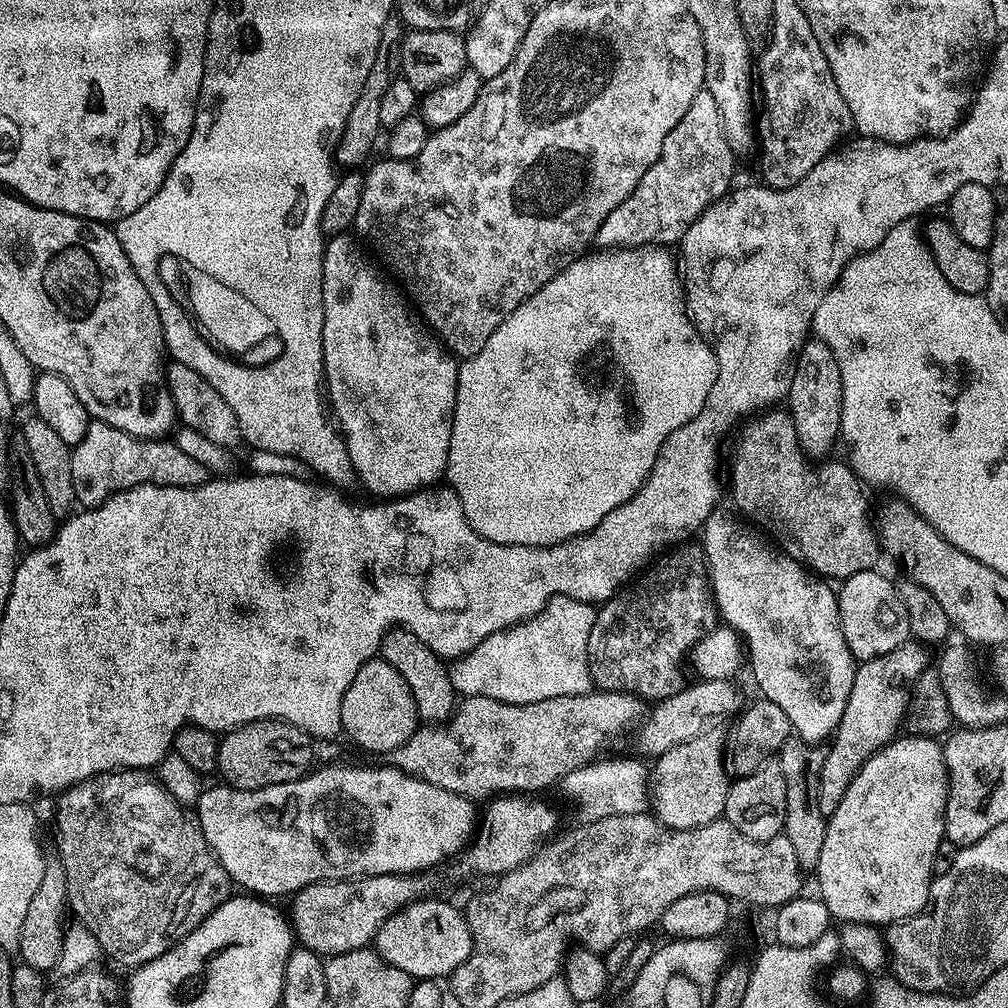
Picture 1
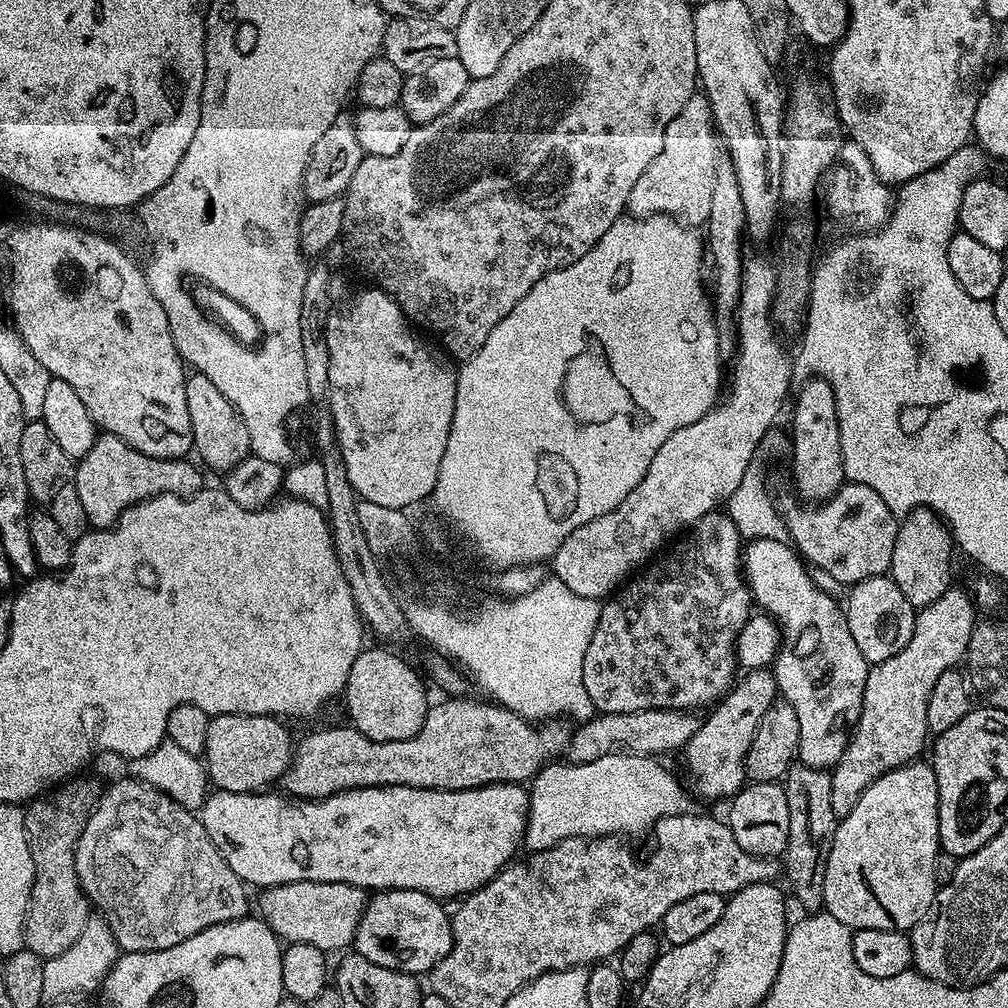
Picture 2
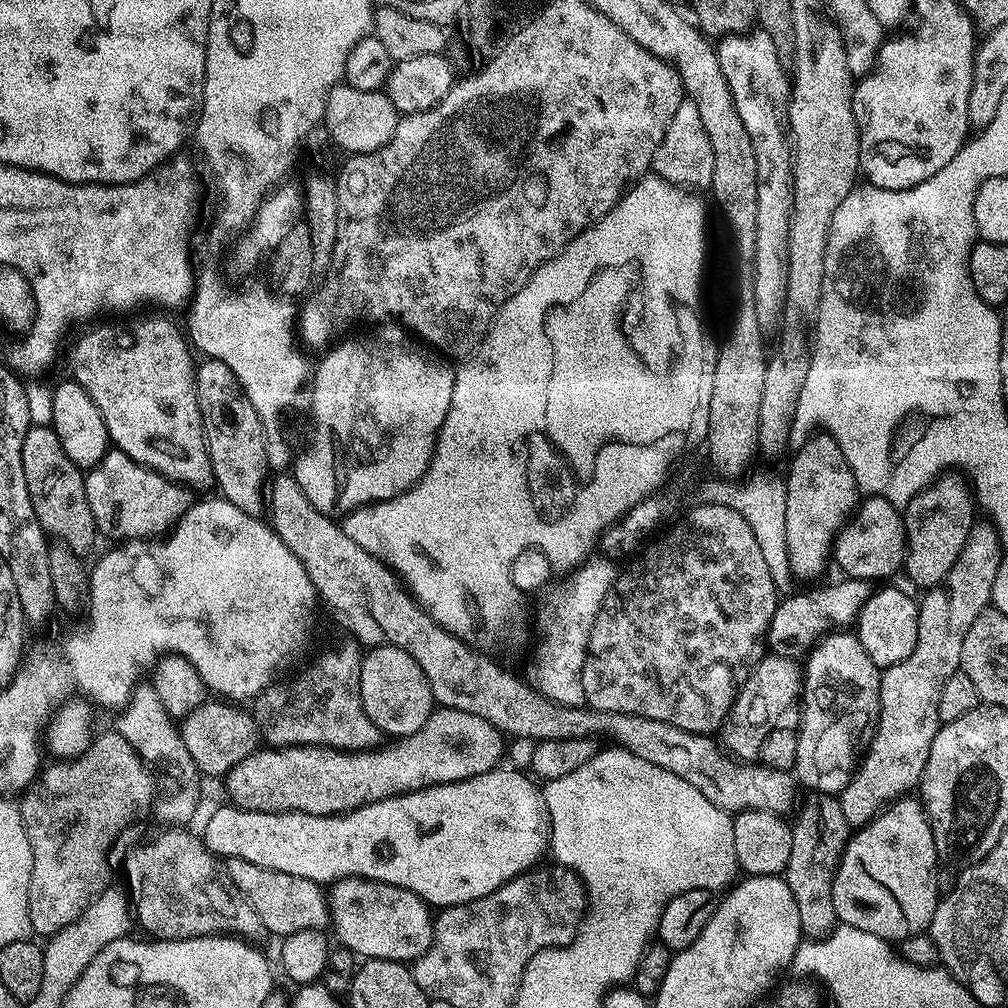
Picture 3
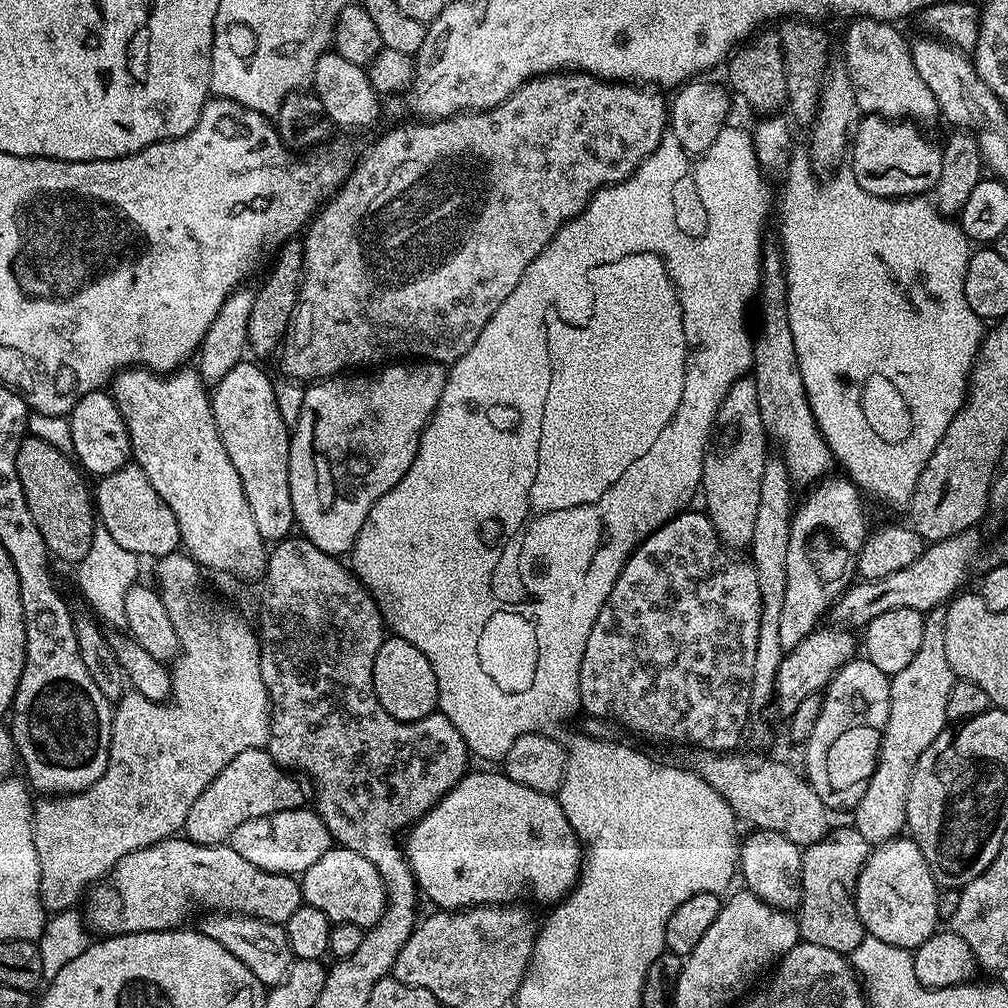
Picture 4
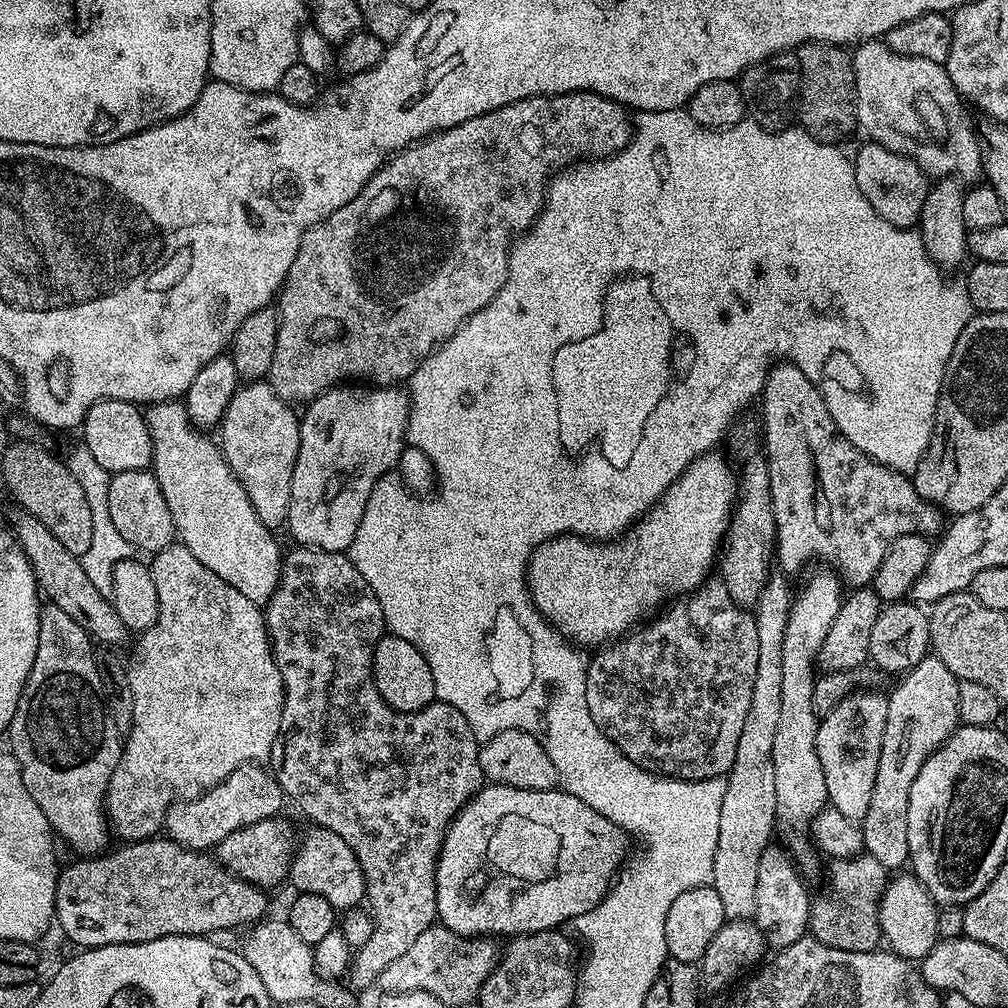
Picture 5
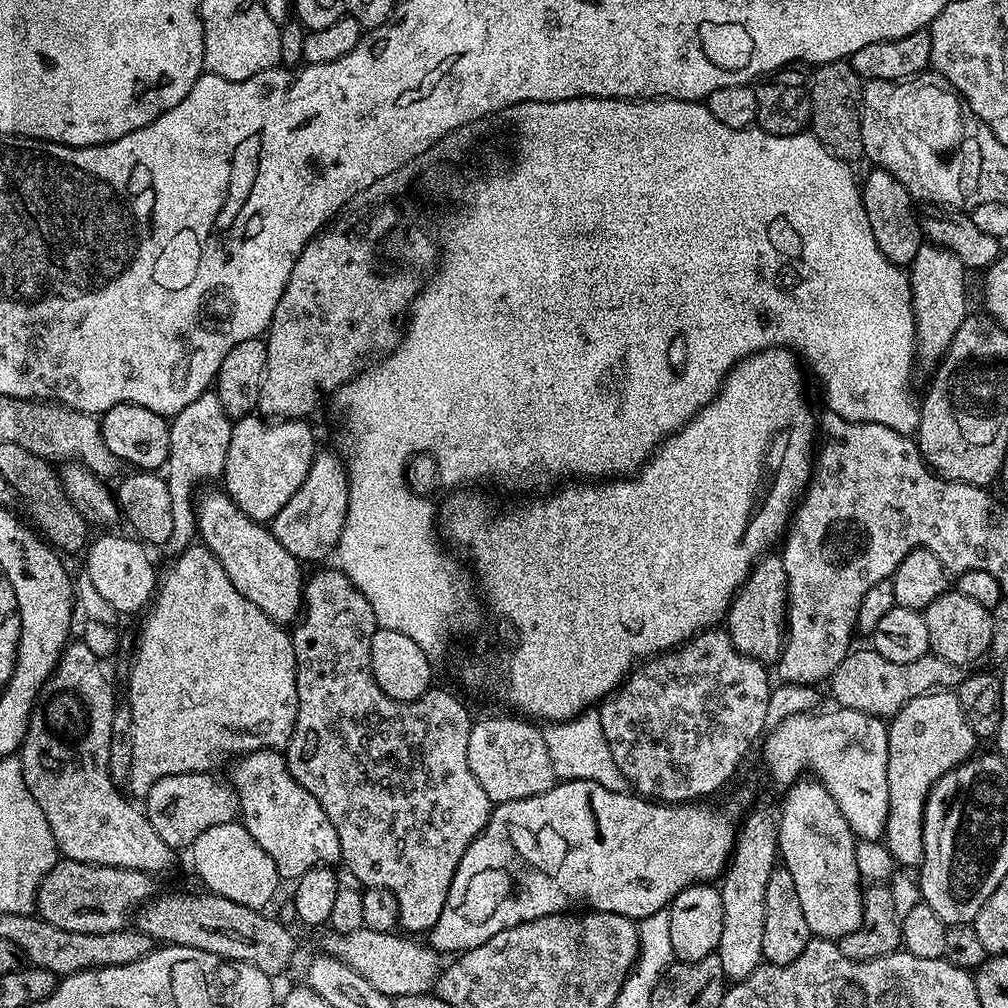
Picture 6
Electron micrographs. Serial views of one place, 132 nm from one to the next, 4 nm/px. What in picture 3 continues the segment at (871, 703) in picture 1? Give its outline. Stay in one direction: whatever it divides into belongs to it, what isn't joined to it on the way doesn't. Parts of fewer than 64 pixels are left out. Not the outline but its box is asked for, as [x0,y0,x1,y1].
[838,522,1006,829]

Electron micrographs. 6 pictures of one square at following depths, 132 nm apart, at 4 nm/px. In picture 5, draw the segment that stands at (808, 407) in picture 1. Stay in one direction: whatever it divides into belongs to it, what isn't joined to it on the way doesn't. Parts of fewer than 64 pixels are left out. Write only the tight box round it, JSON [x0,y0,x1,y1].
[774,570,842,878]

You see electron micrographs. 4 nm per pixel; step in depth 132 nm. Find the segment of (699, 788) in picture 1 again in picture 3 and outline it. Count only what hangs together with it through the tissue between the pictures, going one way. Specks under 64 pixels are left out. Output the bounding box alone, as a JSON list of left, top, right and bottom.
[722,654,804,762]

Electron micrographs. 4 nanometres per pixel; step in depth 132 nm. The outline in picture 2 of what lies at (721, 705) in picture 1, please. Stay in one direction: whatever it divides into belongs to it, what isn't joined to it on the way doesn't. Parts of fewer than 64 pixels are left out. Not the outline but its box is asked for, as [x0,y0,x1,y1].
[566,708,701,764]

